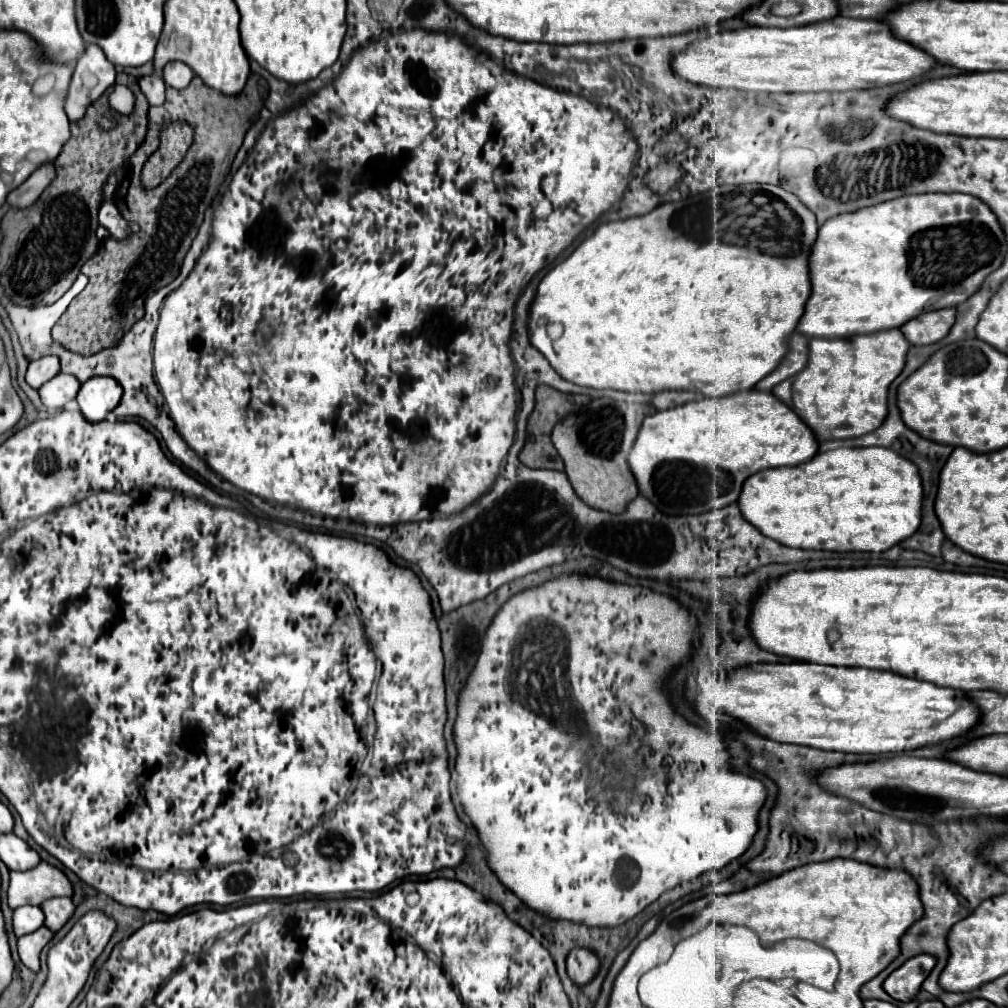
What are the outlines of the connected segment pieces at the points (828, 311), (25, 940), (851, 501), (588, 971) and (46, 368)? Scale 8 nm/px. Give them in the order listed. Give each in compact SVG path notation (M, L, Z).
M925 193L925 195L903 195L897 197L893 201L885 201L867 209L859 209L855 213L843 213L837 217L831 217L825 225L819 227L819 235L817 241L811 249L811 257L809 257L809 269L811 269L811 297L805 305L805 313L799 319L797 331L807 335L807 337L853 337L853 335L863 335L863 333L877 333L877 331L885 331L885 329L897 329L901 325L905 325L907 321L935 311L935 309L943 309L943 307L957 307L959 303L967 301L975 291L979 291L981 283L985 281L987 275L991 275L993 271L999 269L999 265L1003 263L1007 253L1007 239L1003 233L1001 223L997 221L997 215L977 197L973 195L965 195L965 193Z
M39 927L35 933L23 935L19 937L19 957L23 961L25 967L29 967L31 971L39 971L41 963L39 963L39 955L43 951L43 947L53 939L53 931L49 931L47 927Z
M841 447L817 453L811 461L795 467L765 469L751 475L741 491L739 509L743 517L763 535L797 549L817 551L867 551L881 553L909 539L921 523L923 483L919 469L909 459L887 447Z
M573 949L567 957L567 973L569 979L581 987L583 983L589 983L599 971L599 959L587 951L587 949Z
M45 355L37 361L31 361L29 363L29 369L27 369L27 383L35 389L39 389L43 383L47 383L49 379L53 379L57 373L59 373L59 357L57 355Z

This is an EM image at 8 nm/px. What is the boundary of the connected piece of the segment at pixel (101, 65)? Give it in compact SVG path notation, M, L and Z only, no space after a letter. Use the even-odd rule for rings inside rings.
M87 45L85 53L77 59L71 79L65 111L69 121L79 121L87 107L115 83L115 67L107 61L101 47Z

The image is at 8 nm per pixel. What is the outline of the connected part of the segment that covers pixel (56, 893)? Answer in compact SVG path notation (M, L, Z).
M43 861L25 873L11 871L9 907L43 905L53 897L73 897L73 887L61 869Z

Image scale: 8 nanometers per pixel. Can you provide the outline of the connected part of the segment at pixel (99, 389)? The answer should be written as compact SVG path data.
M91 377L77 393L83 417L91 423L103 421L105 415L119 405L121 393L123 389L113 377Z

